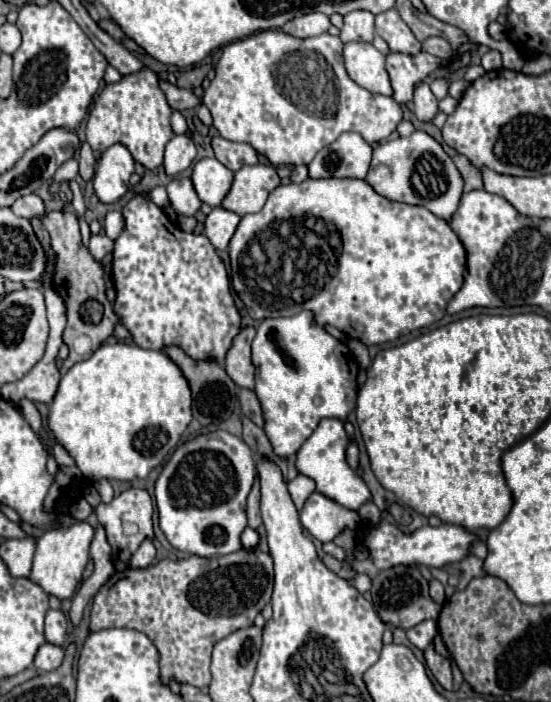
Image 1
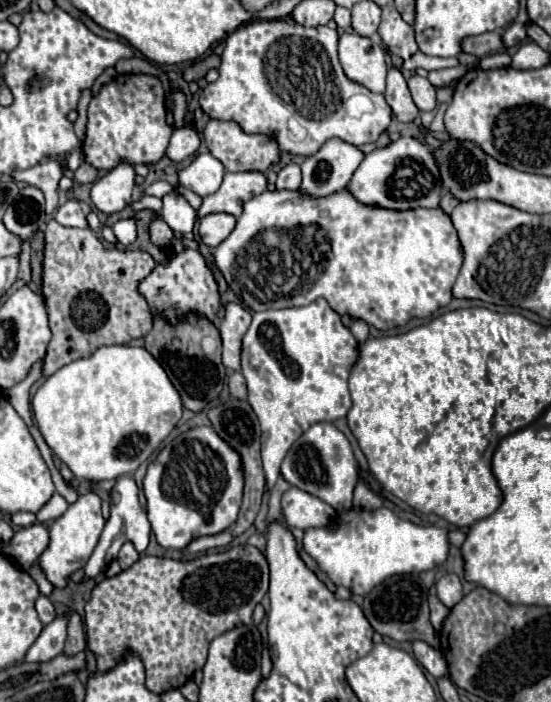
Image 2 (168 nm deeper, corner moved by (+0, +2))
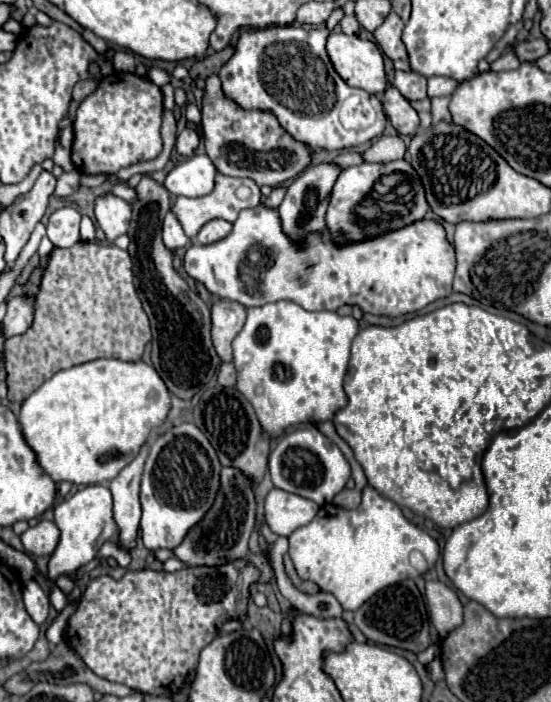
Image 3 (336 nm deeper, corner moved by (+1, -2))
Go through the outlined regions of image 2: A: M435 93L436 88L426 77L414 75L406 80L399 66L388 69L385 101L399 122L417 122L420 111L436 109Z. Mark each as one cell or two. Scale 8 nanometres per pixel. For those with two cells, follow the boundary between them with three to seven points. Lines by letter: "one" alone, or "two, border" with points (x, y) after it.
A: two, border (406, 80), (406, 86), (412, 101), (420, 110)

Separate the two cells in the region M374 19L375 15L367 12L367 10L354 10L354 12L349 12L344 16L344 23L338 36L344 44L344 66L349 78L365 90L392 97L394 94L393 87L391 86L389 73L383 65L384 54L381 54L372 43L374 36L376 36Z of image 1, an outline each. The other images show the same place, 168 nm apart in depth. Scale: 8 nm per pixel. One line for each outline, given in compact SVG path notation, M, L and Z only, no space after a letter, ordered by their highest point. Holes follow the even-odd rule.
M354 10L344 16L344 23L338 36L343 44L349 42L372 43L376 36L375 15L367 10Z
M373 43L344 44L344 66L349 78L371 93L392 97L393 87L381 54Z

